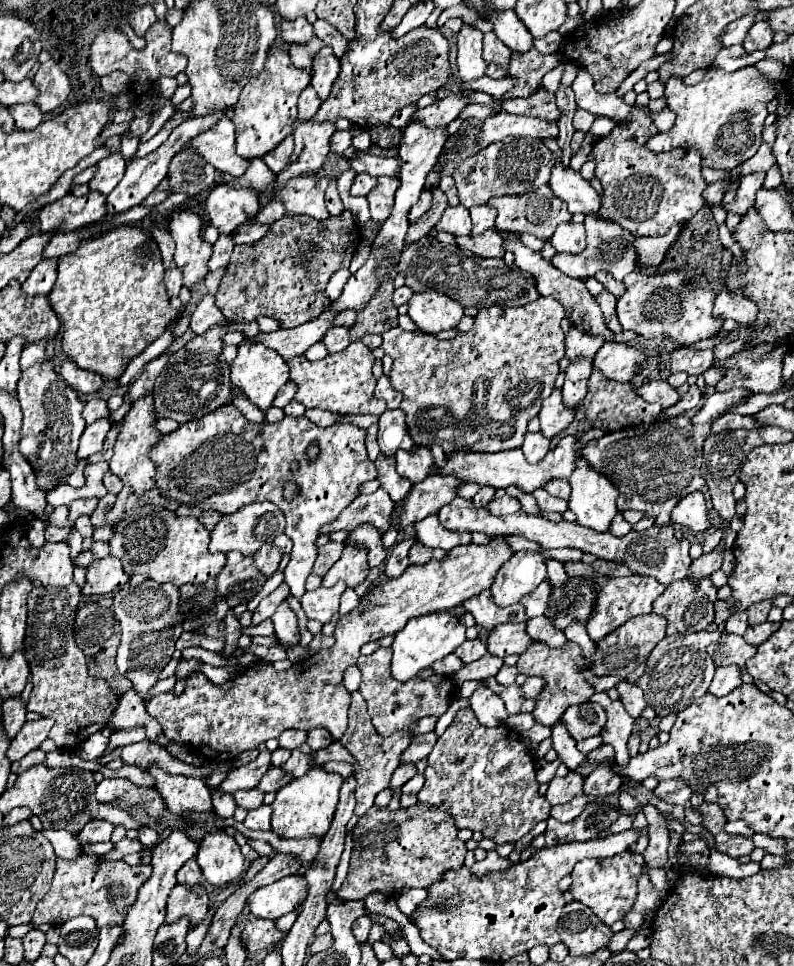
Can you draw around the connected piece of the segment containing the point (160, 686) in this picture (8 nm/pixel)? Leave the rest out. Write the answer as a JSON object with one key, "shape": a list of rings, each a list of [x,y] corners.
{"shape":[[[168,677],[168,679],[164,679],[164,681],[158,681],[154,687],[150,687],[150,695],[144,699],[144,703],[148,703],[150,701],[150,697],[154,697],[154,695],[158,695],[158,693],[166,693],[166,691],[170,691],[172,687],[174,687],[174,683],[176,683],[176,679],[174,677]]]}

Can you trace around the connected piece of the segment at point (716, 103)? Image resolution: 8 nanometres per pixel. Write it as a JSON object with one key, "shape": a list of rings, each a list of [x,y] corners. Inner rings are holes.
{"shape":[[[754,65],[734,73],[714,71],[712,77],[698,85],[684,85],[680,77],[670,77],[666,83],[664,99],[670,111],[676,113],[670,131],[658,131],[646,141],[654,153],[680,149],[698,149],[702,153],[702,167],[710,169],[736,169],[750,159],[762,139],[762,123],[768,115],[766,103],[776,95],[776,85],[766,81]],[[730,123],[730,127],[728,127]]]}

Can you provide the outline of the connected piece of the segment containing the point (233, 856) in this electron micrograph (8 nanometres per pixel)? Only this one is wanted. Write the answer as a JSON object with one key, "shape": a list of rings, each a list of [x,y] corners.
{"shape":[[[224,831],[204,835],[196,861],[206,881],[214,887],[232,885],[240,881],[244,873],[244,855],[240,853],[240,845]]]}

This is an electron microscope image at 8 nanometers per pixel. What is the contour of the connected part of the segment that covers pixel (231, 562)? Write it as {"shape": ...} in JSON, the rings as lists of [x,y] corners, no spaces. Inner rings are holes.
{"shape":[[[232,551],[226,555],[226,567],[216,579],[216,589],[222,597],[228,599],[230,607],[246,605],[266,583],[262,573],[254,567],[254,561],[250,557],[244,557],[238,551]]]}

